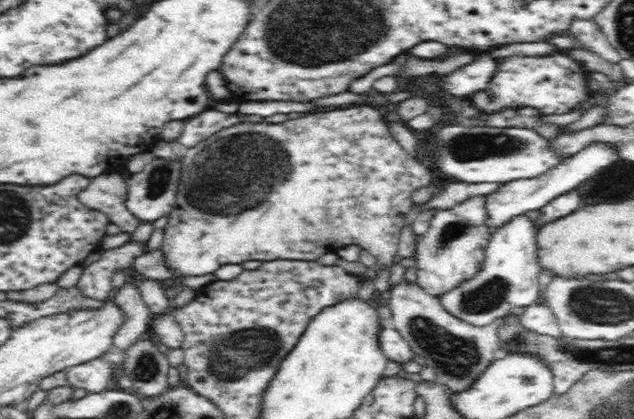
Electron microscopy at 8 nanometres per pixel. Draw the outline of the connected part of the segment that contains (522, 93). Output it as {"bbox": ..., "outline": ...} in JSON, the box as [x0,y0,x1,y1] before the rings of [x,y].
{"bbox":[472,54,590,115],"outline":[[[566,54],[550,57],[518,57],[503,59],[498,63],[499,70],[490,80],[488,91],[473,93],[472,104],[482,111],[502,111],[510,107],[532,107],[548,115],[562,115],[578,108],[590,93],[584,84],[584,71]]]}

